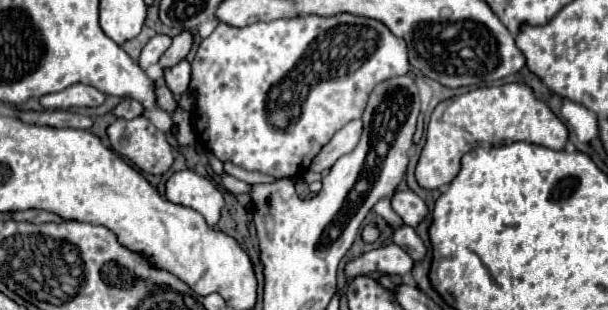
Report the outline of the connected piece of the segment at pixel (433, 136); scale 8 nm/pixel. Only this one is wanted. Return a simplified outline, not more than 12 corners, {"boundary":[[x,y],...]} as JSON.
{"boundary":[[526,85],[480,87],[432,111],[416,165],[448,185],[474,147],[564,149],[568,127]]}

